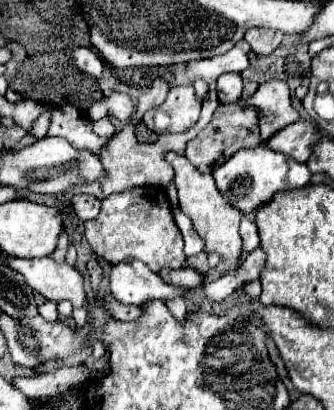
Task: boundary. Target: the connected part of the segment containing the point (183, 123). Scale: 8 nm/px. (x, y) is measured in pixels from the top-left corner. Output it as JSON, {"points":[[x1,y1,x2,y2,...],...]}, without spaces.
{"points":[[171,87,159,109,167,111,171,117,167,133,185,133,199,119,201,99,195,95,193,87]]}

